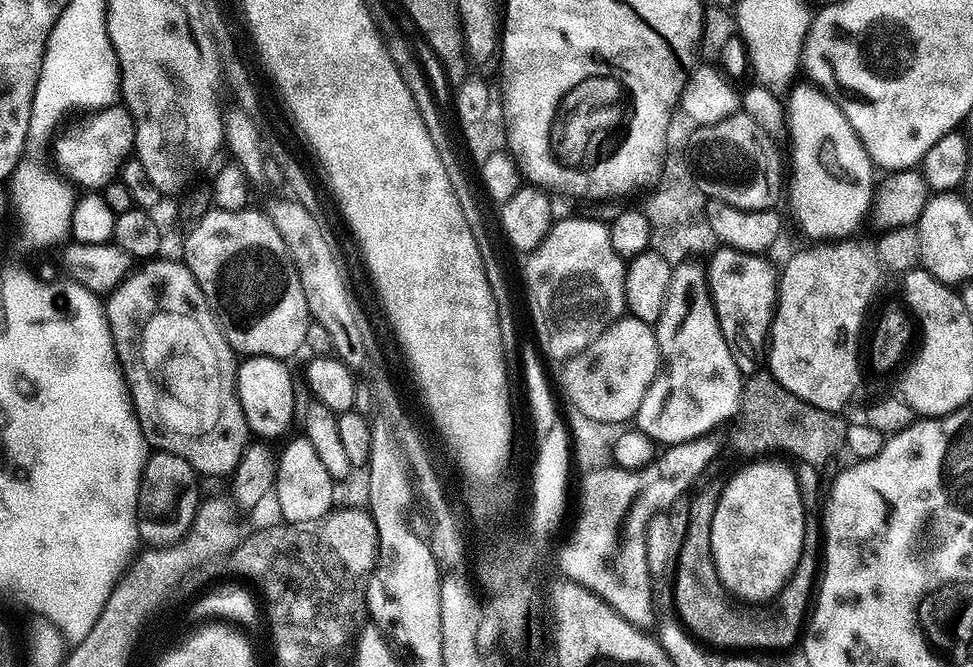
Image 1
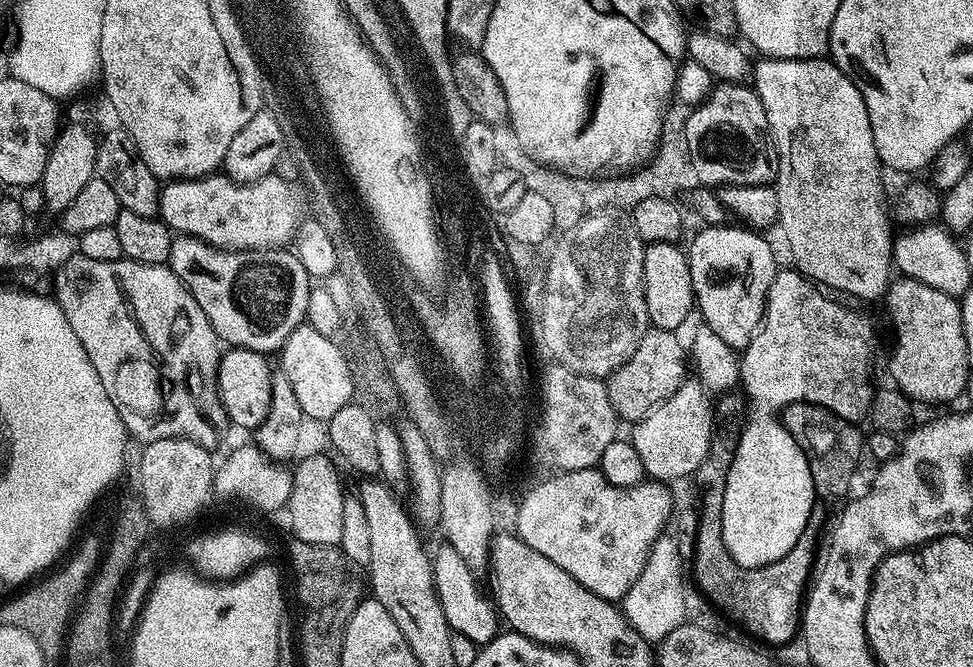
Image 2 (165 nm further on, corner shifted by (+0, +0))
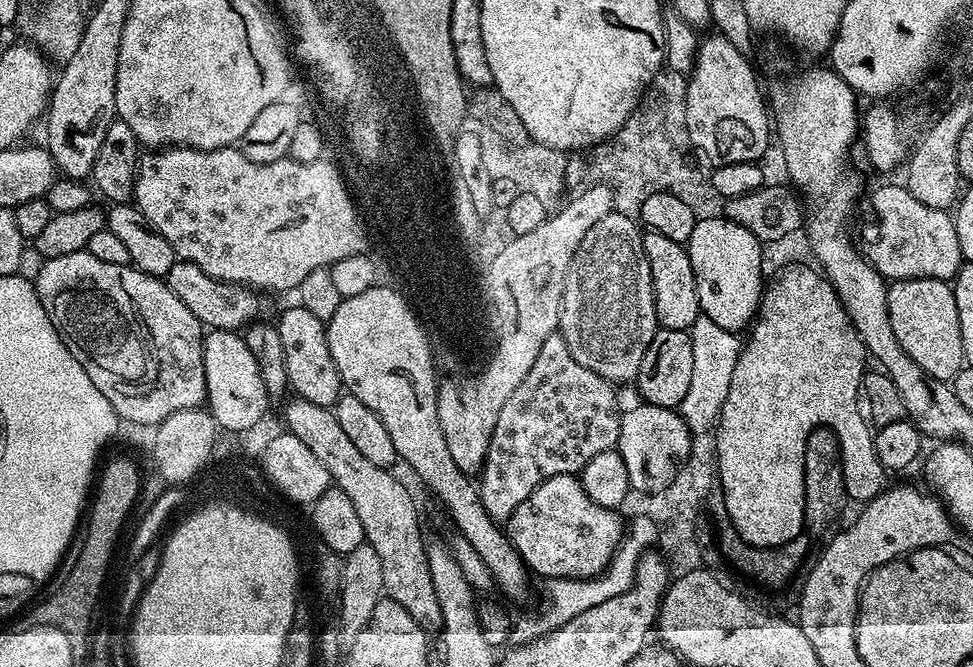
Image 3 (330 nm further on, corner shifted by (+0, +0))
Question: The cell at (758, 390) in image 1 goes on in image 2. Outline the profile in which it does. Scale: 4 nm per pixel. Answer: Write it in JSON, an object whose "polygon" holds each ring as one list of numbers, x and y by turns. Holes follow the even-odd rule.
{"polygon":[[804,400,783,405,778,419,806,454,815,495,824,502,831,502,830,500,836,500,839,496,847,497,852,475,856,472,856,463,859,462,860,452,862,456,862,449,866,444,862,432,860,436,859,430,852,425,855,423,834,414,829,408,823,408,821,404,808,404]]}

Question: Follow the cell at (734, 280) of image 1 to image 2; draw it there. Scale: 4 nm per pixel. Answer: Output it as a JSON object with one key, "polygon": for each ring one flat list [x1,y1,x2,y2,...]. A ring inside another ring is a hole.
{"polygon":[[743,226,728,227,701,227,699,229,701,232,693,238,692,245,687,245,686,251,690,278,696,295,695,307,704,315,703,323,710,330,714,330,714,334,718,334,718,338,722,338,726,346,743,350,756,337,756,332,764,323,764,307,768,305,768,291,776,277,778,265,771,246,760,237,763,235,759,231]]}

